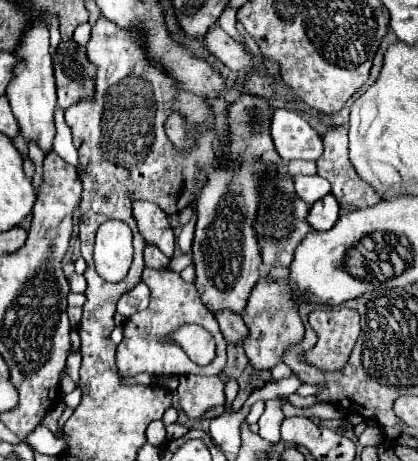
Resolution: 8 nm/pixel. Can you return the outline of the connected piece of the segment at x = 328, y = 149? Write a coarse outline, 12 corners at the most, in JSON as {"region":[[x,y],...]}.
{"region":[[347,127],[321,135],[317,173],[331,183],[341,211],[377,205],[347,151]]}

